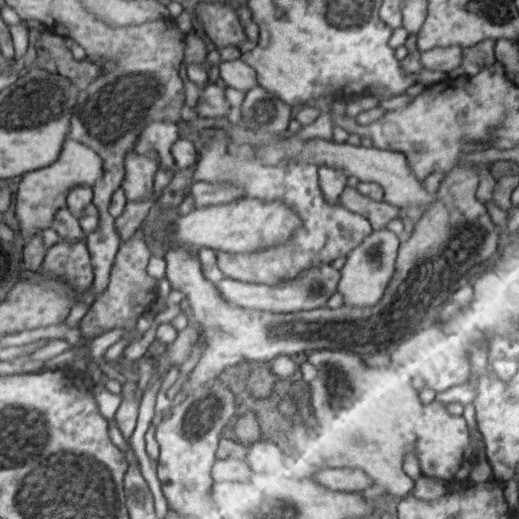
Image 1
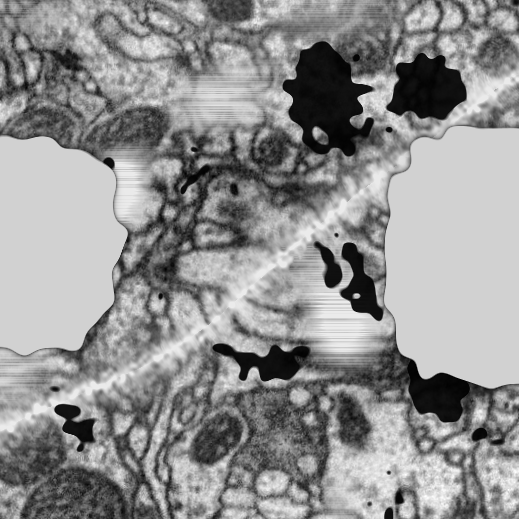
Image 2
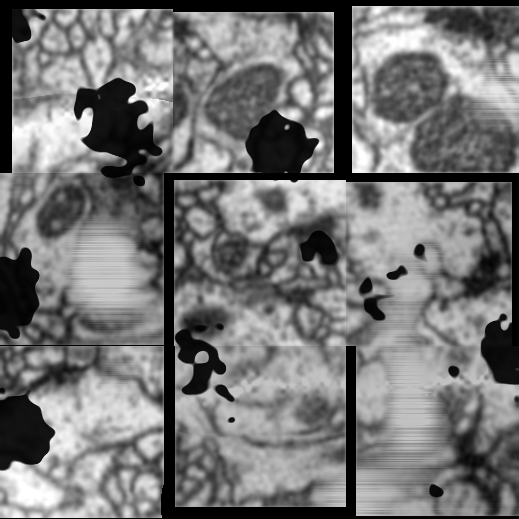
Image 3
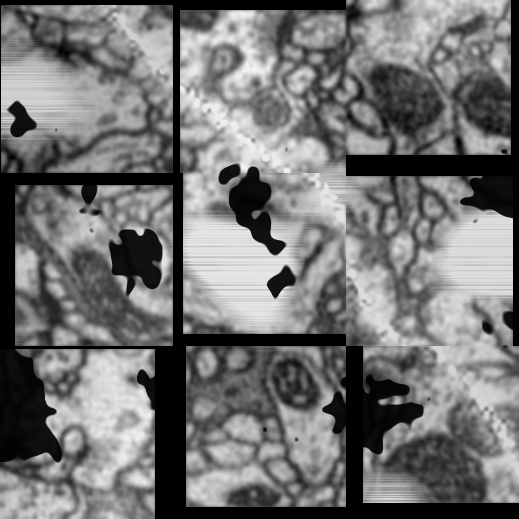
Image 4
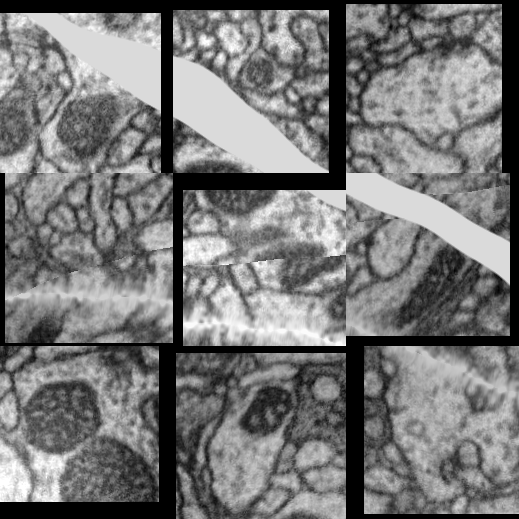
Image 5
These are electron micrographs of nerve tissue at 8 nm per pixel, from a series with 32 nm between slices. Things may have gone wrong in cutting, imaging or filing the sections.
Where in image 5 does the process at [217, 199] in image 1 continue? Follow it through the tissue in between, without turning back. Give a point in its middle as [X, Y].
[200, 223]

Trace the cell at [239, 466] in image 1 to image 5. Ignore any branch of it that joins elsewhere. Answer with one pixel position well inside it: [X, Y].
[290, 480]

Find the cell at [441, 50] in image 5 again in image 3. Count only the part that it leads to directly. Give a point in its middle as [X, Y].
[55, 422]

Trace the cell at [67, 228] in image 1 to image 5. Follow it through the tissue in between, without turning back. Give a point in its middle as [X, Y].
[63, 217]

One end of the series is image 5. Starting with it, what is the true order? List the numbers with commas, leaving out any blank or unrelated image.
5, 4, 3, 2, 1

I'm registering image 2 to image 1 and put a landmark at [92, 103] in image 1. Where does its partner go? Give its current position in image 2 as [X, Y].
[101, 136]

